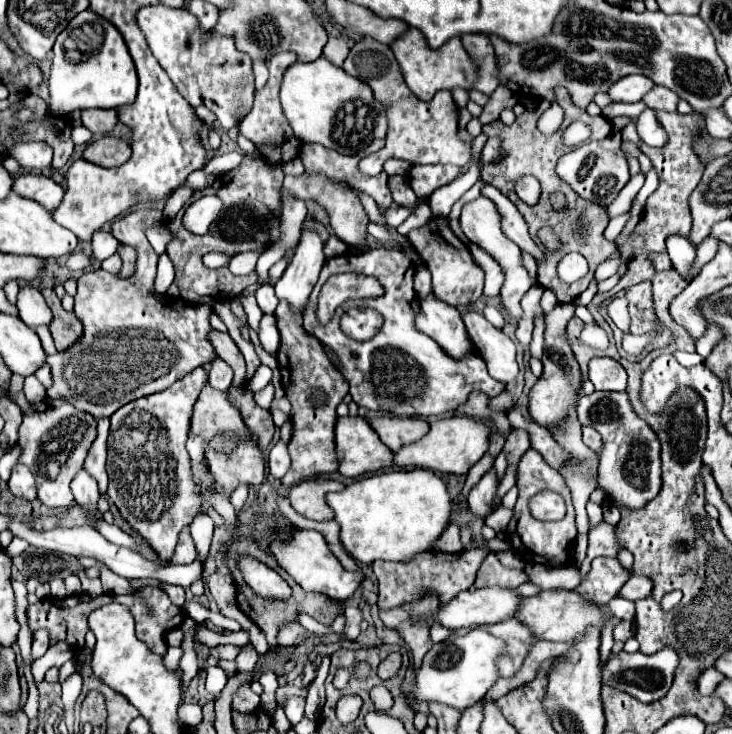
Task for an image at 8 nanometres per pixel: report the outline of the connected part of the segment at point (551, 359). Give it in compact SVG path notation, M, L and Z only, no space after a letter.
M568 303L568 305L556 305L556 309L552 313L548 313L544 319L546 321L544 355L542 355L544 371L542 371L540 379L536 381L536 385L530 389L528 413L534 423L538 423L546 429L554 429L556 425L560 425L568 417L568 411L576 409L576 403L578 403L578 389L582 385L582 375L580 375L578 361L574 357L574 351L564 335L566 325L572 317L574 317L574 305Z

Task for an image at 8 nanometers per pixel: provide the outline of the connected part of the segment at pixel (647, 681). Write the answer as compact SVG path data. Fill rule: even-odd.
M664 647L660 653L654 653L654 655L642 655L640 651L636 653L620 651L618 655L610 655L608 663L602 667L602 683L622 689L630 695L636 695L640 701L652 703L662 699L668 693L674 679L676 665L678 665L678 657L672 647Z

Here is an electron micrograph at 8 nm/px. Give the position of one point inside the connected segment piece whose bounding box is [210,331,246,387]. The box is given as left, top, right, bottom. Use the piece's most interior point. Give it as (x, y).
(226, 348)

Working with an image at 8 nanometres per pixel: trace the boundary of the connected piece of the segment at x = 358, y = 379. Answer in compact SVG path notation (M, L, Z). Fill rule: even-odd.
M398 248L370 249L364 255L338 255L324 263L322 269L322 285L316 285L312 291L312 297L308 301L306 313L304 313L304 327L308 333L324 341L328 347L336 351L342 363L342 375L350 383L350 395L352 399L370 411L384 411L392 413L396 417L436 417L448 411L456 411L460 405L466 403L470 391L478 389L484 391L488 397L494 397L504 391L504 383L496 381L486 371L486 361L478 353L478 349L472 345L472 349L462 357L454 359L450 357L434 339L428 335L422 335L414 329L414 317L418 313L418 297L413 288L415 266L412 259ZM336 273L364 273L372 277L382 277L384 295L378 299L358 299L358 301L346 301L340 305L334 313L334 327L320 327L320 321L316 321L316 297L320 287L330 275ZM350 307L374 307L384 317L382 333L378 333L374 339L358 343L350 337L346 337L340 331L340 317Z

